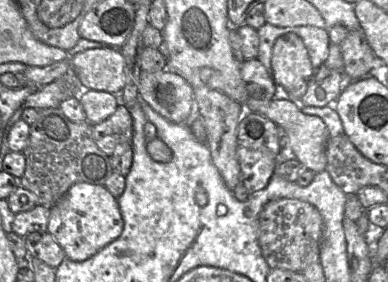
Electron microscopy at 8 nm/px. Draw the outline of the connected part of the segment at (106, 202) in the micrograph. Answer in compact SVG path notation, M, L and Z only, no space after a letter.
M73 184L50 209L47 232L64 250L66 258L82 262L116 240L123 231L123 218L117 199L104 185Z

